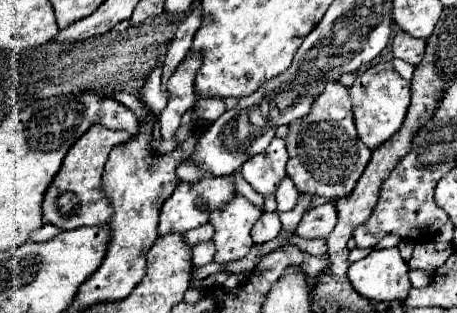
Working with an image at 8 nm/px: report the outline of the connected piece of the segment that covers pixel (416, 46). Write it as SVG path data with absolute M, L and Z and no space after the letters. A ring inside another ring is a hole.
M398 32L392 40L392 52L396 58L402 58L414 66L418 66L418 62L422 62L424 58L424 50L426 50L426 40L414 38L406 32Z

